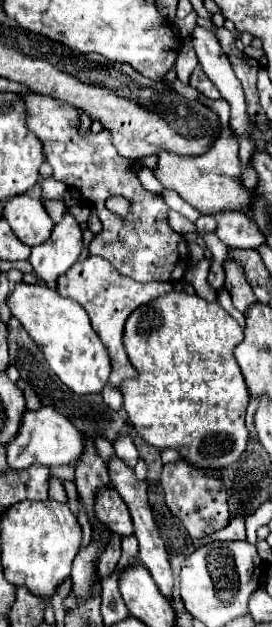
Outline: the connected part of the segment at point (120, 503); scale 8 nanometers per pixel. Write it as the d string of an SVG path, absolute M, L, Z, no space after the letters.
M106 486L106 488L100 488L96 492L94 514L114 534L120 534L120 536L134 534L134 524L132 524L128 506L124 504L124 500L120 498L120 494L114 488Z

